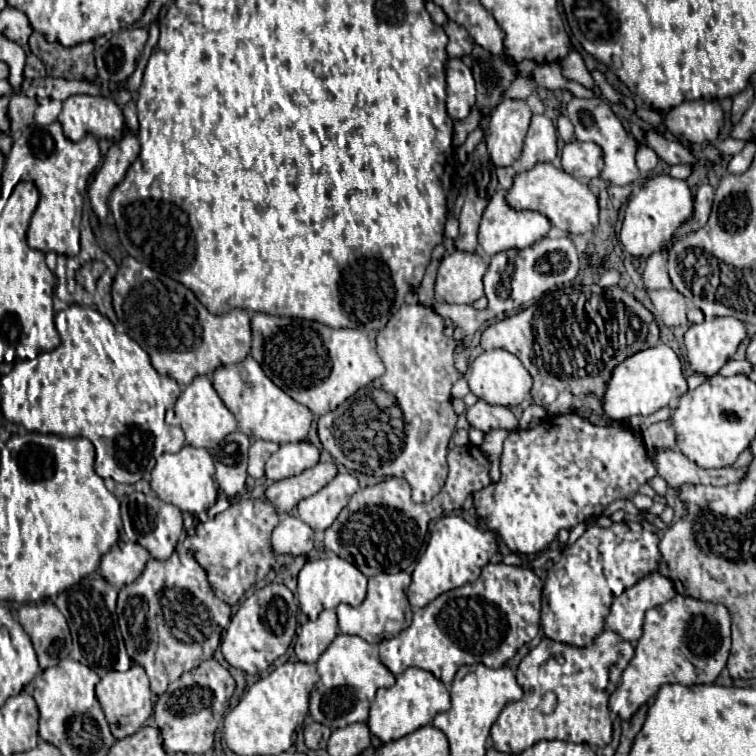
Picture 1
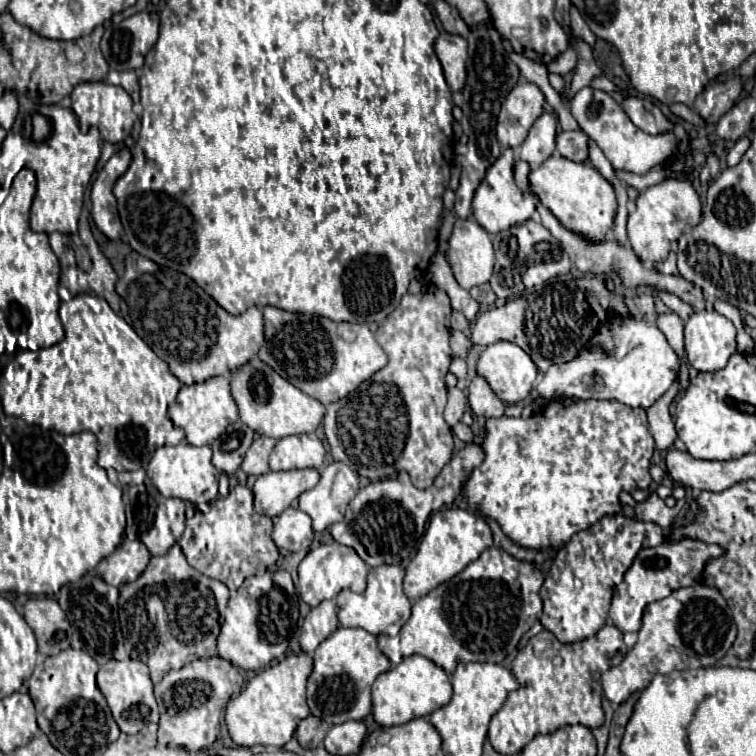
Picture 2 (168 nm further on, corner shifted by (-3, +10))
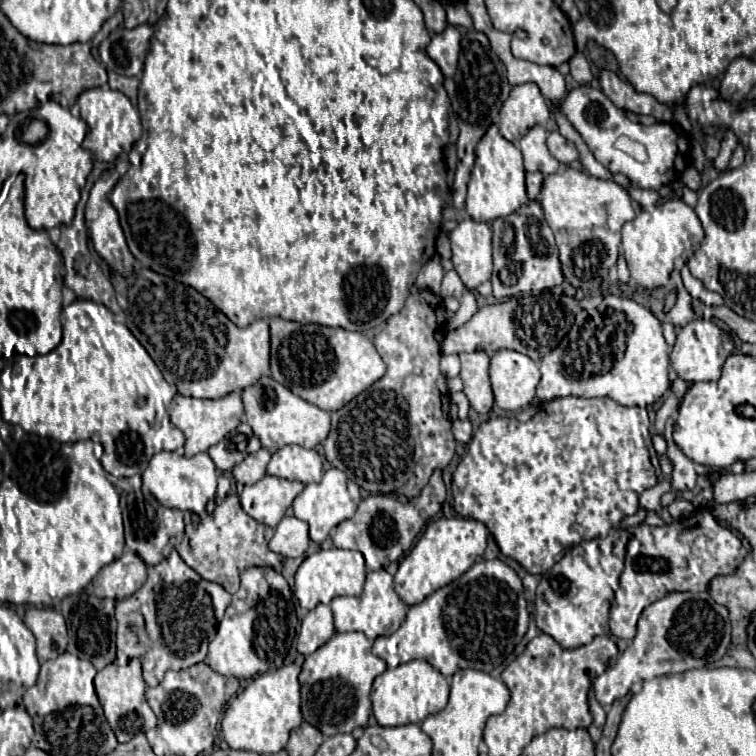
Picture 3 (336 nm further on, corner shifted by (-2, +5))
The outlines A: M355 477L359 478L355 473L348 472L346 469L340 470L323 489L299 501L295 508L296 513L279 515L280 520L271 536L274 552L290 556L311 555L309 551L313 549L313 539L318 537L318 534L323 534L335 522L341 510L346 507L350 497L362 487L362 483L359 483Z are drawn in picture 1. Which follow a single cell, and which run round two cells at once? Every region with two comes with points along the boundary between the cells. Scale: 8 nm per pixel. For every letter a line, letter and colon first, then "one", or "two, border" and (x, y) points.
A: two, border (296, 512), (307, 523), (318, 533)

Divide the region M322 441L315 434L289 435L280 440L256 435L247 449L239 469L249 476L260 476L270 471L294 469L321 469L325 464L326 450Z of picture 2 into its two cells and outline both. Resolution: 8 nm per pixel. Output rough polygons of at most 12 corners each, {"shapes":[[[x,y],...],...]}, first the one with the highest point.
{"shapes":[[[315,434],[276,440],[271,471],[321,469],[326,450]],[[256,435],[239,469],[249,476],[270,472],[276,440]]]}

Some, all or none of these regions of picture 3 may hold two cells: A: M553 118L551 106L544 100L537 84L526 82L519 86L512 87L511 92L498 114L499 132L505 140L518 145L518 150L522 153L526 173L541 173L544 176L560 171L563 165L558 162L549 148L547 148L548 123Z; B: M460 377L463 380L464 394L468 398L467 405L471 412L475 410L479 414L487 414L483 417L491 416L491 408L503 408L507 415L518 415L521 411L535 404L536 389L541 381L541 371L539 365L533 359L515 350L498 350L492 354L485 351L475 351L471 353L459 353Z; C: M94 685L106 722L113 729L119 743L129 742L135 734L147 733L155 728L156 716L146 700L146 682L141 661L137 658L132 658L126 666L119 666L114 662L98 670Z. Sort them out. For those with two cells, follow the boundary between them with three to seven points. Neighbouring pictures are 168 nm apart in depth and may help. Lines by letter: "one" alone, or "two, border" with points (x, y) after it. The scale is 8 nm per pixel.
A: two, border (546, 127), (538, 124), (535, 125), (518, 144)
B: two, border (490, 354), (487, 372), (495, 407)
C: one

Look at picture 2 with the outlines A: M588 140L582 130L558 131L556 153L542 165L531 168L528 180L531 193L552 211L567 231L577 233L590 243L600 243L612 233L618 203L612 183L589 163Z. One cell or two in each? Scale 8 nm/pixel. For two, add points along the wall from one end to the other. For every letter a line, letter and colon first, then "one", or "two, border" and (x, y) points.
A: two, border (556, 153), (577, 162), (586, 161), (588, 163)

